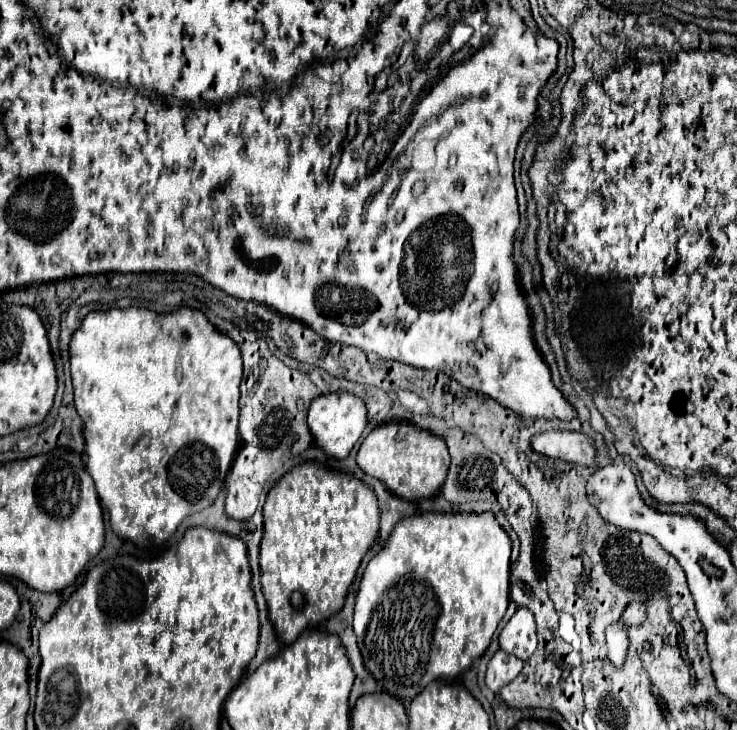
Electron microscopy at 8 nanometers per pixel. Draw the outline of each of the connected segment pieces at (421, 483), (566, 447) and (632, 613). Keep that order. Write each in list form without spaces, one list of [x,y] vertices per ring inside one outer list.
[[[390,421],[370,431],[358,449],[356,463],[368,475],[380,479],[398,497],[418,501],[440,491],[450,467],[450,455],[442,437],[408,421]]]
[[[548,431],[542,435],[532,437],[532,449],[560,461],[570,461],[574,465],[582,467],[592,467],[594,471],[598,469],[594,465],[596,461],[596,445],[594,439],[576,433],[576,431]]]
[[[630,601],[622,611],[622,621],[628,627],[640,627],[646,621],[646,605],[640,601]]]

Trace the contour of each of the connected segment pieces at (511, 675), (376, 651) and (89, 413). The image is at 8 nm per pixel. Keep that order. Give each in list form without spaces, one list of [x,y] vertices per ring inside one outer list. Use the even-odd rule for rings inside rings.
[[[496,651],[494,657],[490,659],[488,671],[486,671],[488,689],[498,693],[504,685],[508,685],[510,681],[514,681],[518,677],[522,667],[524,667],[524,661],[516,659],[514,655],[508,655],[504,651]]]
[[[430,511],[430,513],[404,517],[404,519],[400,519],[400,523],[396,523],[396,527],[390,533],[390,537],[386,539],[386,545],[382,547],[382,551],[374,559],[370,559],[370,563],[366,565],[362,583],[360,583],[360,591],[356,595],[356,607],[354,607],[354,633],[360,643],[360,653],[364,657],[366,669],[374,675],[374,679],[378,681],[382,691],[394,695],[404,705],[408,705],[430,681],[454,679],[456,675],[466,671],[472,665],[472,661],[488,649],[492,635],[494,635],[498,623],[502,621],[502,617],[506,615],[508,601],[510,601],[510,597],[508,597],[510,595],[510,551],[512,551],[512,541],[506,535],[506,531],[502,529],[502,525],[498,523],[494,513],[434,513],[434,511]]]
[[[130,307],[130,309],[112,309],[108,313],[88,313],[80,325],[80,329],[72,335],[70,345],[70,375],[72,375],[72,385],[74,385],[74,403],[76,411],[84,421],[84,439],[86,439],[86,471],[92,477],[98,497],[102,505],[110,513],[110,527],[112,531],[122,537],[130,539],[136,545],[144,545],[144,537],[154,537],[156,541],[166,541],[176,527],[182,523],[184,517],[198,513],[212,505],[212,501],[218,497],[226,473],[232,465],[236,447],[238,447],[238,385],[242,379],[242,357],[238,345],[224,333],[220,333],[206,317],[202,311],[182,307],[172,315],[156,315],[148,309],[142,307]],[[178,327],[184,331],[182,339],[172,339],[172,329]]]

